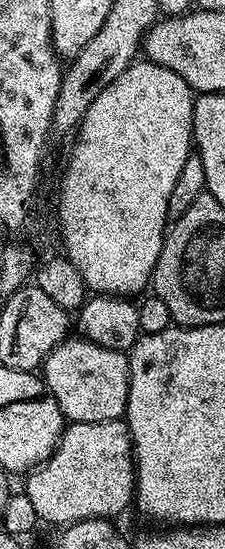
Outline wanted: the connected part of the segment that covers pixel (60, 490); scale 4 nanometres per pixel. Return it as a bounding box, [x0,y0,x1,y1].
[23,418,137,525]

